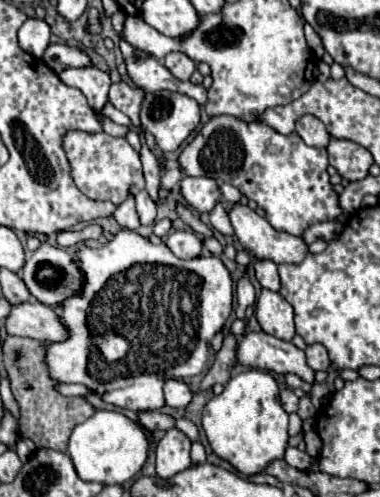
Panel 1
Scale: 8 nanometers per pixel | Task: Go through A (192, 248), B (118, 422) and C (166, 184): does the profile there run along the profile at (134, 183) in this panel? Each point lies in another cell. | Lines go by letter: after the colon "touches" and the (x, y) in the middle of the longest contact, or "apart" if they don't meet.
A: apart
B: apart
C: apart

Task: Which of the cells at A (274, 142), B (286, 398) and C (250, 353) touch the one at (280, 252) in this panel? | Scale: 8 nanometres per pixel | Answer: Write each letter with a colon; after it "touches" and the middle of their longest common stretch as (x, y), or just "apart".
A: touches (279, 230)
B: apart
C: apart

